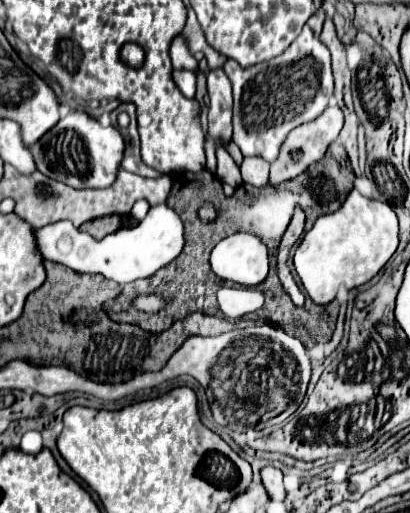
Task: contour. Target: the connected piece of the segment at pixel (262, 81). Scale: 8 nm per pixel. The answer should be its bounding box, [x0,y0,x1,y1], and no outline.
[224,25,334,161]

